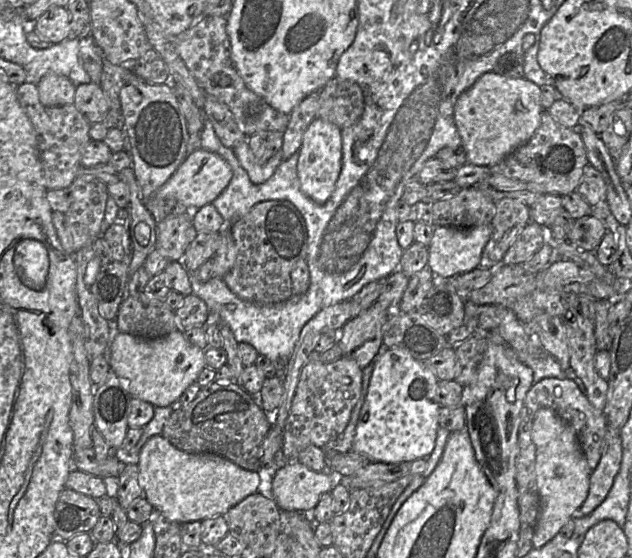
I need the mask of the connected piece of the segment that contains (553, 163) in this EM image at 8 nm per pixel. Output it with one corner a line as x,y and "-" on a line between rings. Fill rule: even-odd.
544,110
541,124
532,138
506,159
490,167
490,170
492,175
539,184
542,194
564,196
576,191
588,163
586,148
579,131
558,124
547,110

